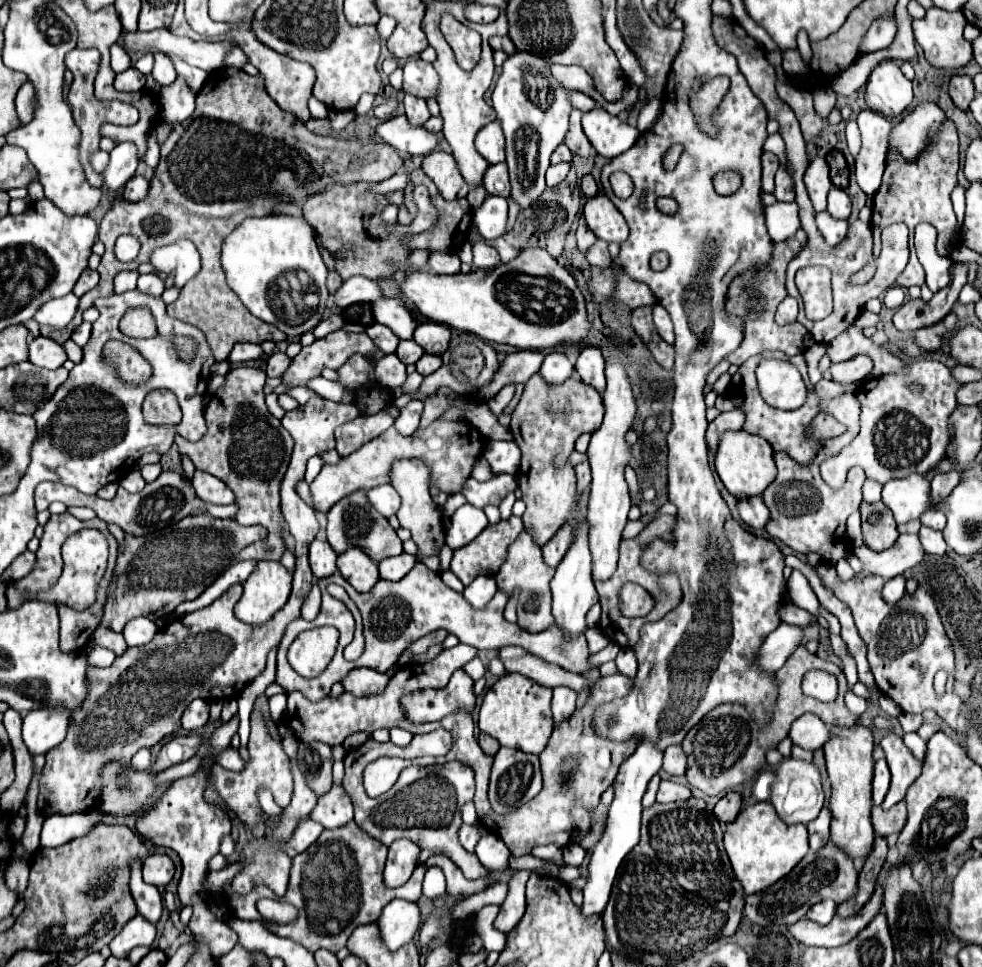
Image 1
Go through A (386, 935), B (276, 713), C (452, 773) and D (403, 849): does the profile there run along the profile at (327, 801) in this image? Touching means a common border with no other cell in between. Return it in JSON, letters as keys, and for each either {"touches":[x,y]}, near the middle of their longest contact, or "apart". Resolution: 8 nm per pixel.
{"A":"apart","B":"apart","C":{"touches":[350,800]},"D":"apart"}

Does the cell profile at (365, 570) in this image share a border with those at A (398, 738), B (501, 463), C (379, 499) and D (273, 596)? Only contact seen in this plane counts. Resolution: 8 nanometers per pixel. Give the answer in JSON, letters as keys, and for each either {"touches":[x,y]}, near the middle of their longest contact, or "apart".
{"A":"apart","B":"apart","C":"apart","D":"apart"}

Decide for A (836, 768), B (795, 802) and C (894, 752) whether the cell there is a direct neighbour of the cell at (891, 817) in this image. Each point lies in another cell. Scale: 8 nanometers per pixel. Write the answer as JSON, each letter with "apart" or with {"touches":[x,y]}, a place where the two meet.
{"A":{"touches":[871,821]},"B":"apart","C":{"touches":[891,806]}}

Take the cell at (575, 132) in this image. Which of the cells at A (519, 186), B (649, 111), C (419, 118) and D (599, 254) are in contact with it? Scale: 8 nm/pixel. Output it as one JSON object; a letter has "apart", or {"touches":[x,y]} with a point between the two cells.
{"A":{"touches":[567,125]},"B":"apart","C":"apart","D":"apart"}

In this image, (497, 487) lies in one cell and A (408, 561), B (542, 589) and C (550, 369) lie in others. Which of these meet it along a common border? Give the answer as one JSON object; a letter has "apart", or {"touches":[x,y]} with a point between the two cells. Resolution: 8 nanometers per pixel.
{"A":"apart","B":"apart","C":"apart"}

